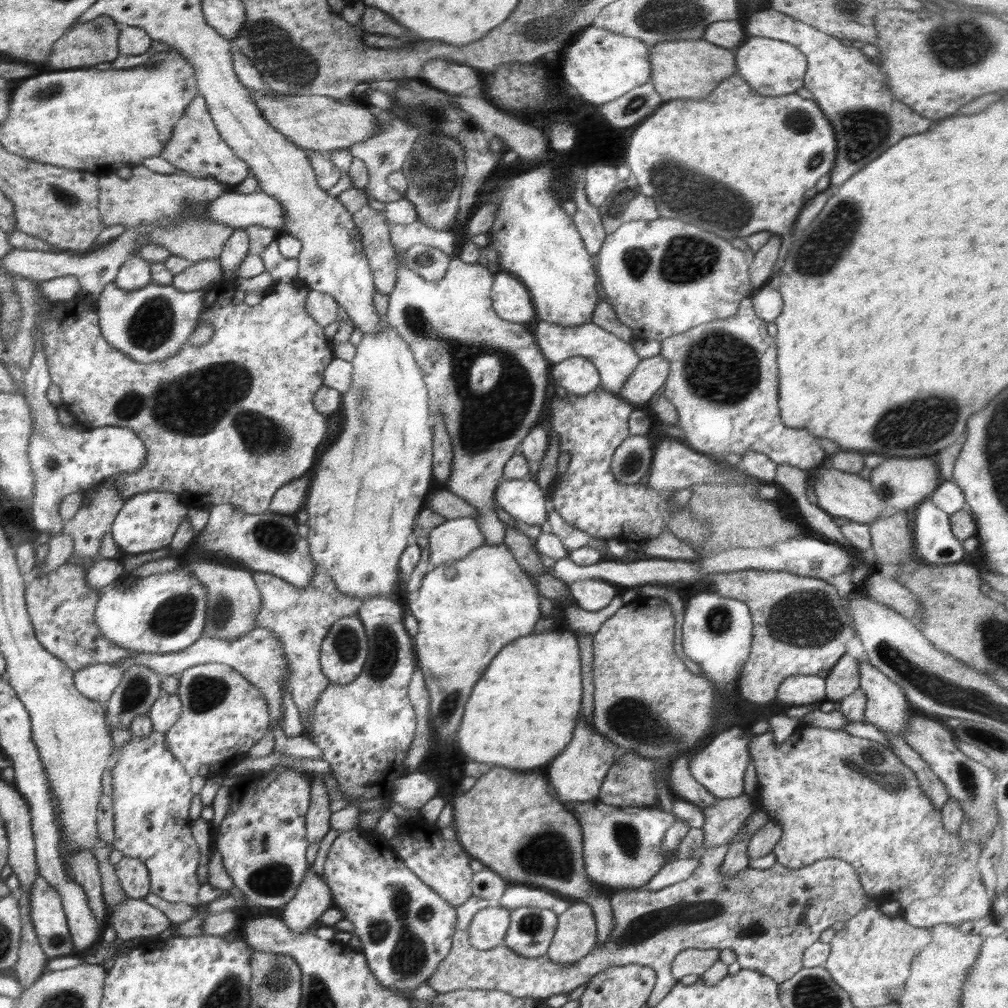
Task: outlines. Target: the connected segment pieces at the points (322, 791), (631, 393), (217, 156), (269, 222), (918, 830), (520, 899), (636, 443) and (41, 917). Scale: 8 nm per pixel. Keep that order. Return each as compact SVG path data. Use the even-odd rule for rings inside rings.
M286 764L275 765L268 772L264 773L274 773L274 771L280 771L280 769L298 771L310 779L310 806L308 806L308 812L305 816L306 840L309 844L320 842L331 829L329 822L333 813L329 808L330 800L328 800L328 792L326 792L326 784L324 784L322 774L306 772L301 768L295 768Z
M662 354L642 360L626 379L624 387L620 387L618 395L636 407L648 405L648 400L668 378L671 365Z
M200 93L194 97L190 106L186 107L184 115L176 122L172 130L172 137L160 151L159 156L180 170L208 172L208 176L235 187L250 174L248 163L236 156L236 153L220 137L219 131L212 121L212 115L208 111L206 99Z
M236 189L226 192L208 204L204 215L216 223L232 225L234 230L236 227L250 228L254 224L272 228L279 235L286 224L286 211L282 203L262 190L249 194L239 193Z
M800 725L798 728L778 746L774 746L772 742L771 730L766 730L762 734L758 734L750 739L748 748L750 755L754 761L756 775L758 777L758 786L760 792L761 804L759 808L764 809L770 817L770 821L780 823L782 825L782 836L780 840L774 844L771 850L776 855L776 864L782 864L791 869L802 868L806 865L812 864L817 860L827 858L842 859L854 867L856 874L859 876L860 884L869 898L872 896L879 896L882 893L895 894L896 900L901 904L901 915L904 920L916 928L929 928L936 926L936 924L951 924L958 926L964 920L974 920L988 915L991 908L993 908L992 901L986 895L986 885L984 885L981 872L978 869L978 862L980 862L980 854L984 844L980 844L978 839L962 840L958 833L948 833L944 823L942 823L941 809L936 809L934 803L930 801L930 797L922 791L918 778L914 775L914 771L905 766L898 756L888 747L882 745L880 742L868 740L853 736L845 731L836 730L834 728L818 728L814 726Z
M529 884L524 885L508 885L504 895L500 896L496 902L510 910L526 907L542 907L550 909L560 914L570 908L570 904L575 901L564 898L542 887L531 887Z
M650 433L634 436L629 434L616 448L610 471L619 484L634 485L650 470L652 456L654 450Z
M39 877L30 890L31 919L49 960L72 955L74 943L61 896L45 878Z

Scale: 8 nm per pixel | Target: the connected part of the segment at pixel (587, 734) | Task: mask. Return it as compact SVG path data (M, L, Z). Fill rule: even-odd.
M584 714L578 716L578 724L572 732L572 740L565 750L552 762L545 772L549 783L556 790L557 800L560 803L586 803L597 799L599 788L608 774L608 770L615 762L616 757L624 754L626 750L609 739L592 730L586 724Z

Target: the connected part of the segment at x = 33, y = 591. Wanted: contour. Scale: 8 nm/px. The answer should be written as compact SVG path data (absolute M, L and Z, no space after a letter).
M76 564L60 565L50 573L30 577L27 580L27 612L36 636L48 652L59 657L74 671L82 670L92 664L120 662L138 653L102 635L94 621L98 599L99 592L86 583L84 568Z

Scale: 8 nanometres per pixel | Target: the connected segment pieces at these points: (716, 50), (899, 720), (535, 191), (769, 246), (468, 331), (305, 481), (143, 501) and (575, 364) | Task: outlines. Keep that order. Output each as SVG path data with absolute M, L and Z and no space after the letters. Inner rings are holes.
M706 40L664 41L648 45L652 77L649 79L664 102L676 98L696 99L708 96L722 80L736 70L735 51L716 46Z
M856 661L856 663L858 664L858 672L860 672L860 688L864 690L864 694L867 696L863 722L873 724L880 732L890 731L903 737L904 727L908 725L908 715L913 710L904 691L868 661L860 663Z
M550 158L532 172L524 172L520 176L516 174L510 182L506 182L506 186L502 186L500 190L496 190L496 194L492 194L490 200L498 207L498 210L496 210L494 224L488 230L492 232L492 236L486 247L490 245L492 249L498 251L501 270L507 271L525 284L532 299L535 316L540 321L568 327L582 326L592 322L596 304L600 300L596 286L601 280L592 264L593 255L584 246L572 215L560 207L558 198L550 190L554 168L556 168L556 162L552 162Z
M772 233L768 242L760 247L760 250L751 256L749 263L749 280L752 288L761 289L770 282L772 268L778 260L778 252L783 249L780 234Z
M406 250L396 252L399 276L389 294L384 318L410 346L414 360L423 370L431 416L440 413L444 417L454 451L452 477L445 488L475 509L477 516L474 520L484 534L485 544L499 546L505 540L505 525L494 508L496 490L504 480L505 464L518 452L524 435L538 422L548 385L549 361L540 352L533 332L530 334L524 323L502 320L494 312L491 298L494 273L486 266L466 263L454 256L445 281L435 283L406 268L404 255Z
M310 470L300 479L284 484L271 499L268 511L276 515L292 517L304 506L307 487L309 486Z
M152 490L128 498L122 511L116 516L111 530L116 544L123 550L123 557L168 548L188 514L188 509L188 506L181 505L181 498L172 492Z
M574 356L552 367L552 378L569 394L582 395L600 386L598 369L588 358Z

